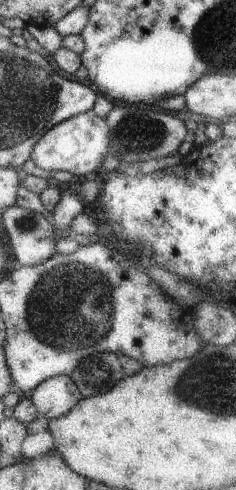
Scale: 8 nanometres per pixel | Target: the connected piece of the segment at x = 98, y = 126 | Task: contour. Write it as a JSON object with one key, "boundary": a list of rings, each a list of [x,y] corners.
{"boundary":[[[91,109],[50,128],[34,146],[30,159],[46,176],[52,171],[66,171],[84,179],[87,174],[100,171],[111,150],[108,122]]]}

